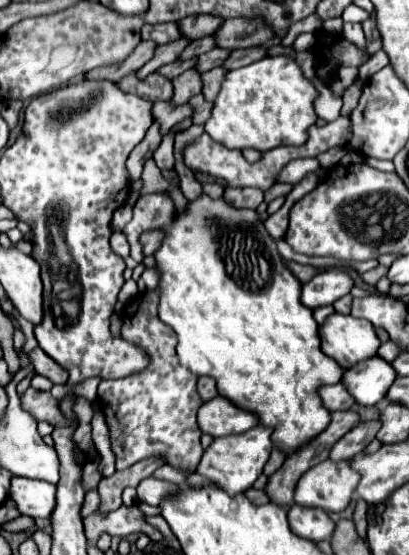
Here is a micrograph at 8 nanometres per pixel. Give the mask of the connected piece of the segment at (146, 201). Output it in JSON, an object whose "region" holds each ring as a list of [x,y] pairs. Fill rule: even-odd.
{"region":[[[167,193],[139,197],[137,205],[133,207],[133,221],[123,229],[131,243],[131,257],[143,259],[143,249],[139,243],[139,235],[143,231],[163,229],[167,223],[171,223],[171,219],[175,219],[175,205]]]}

